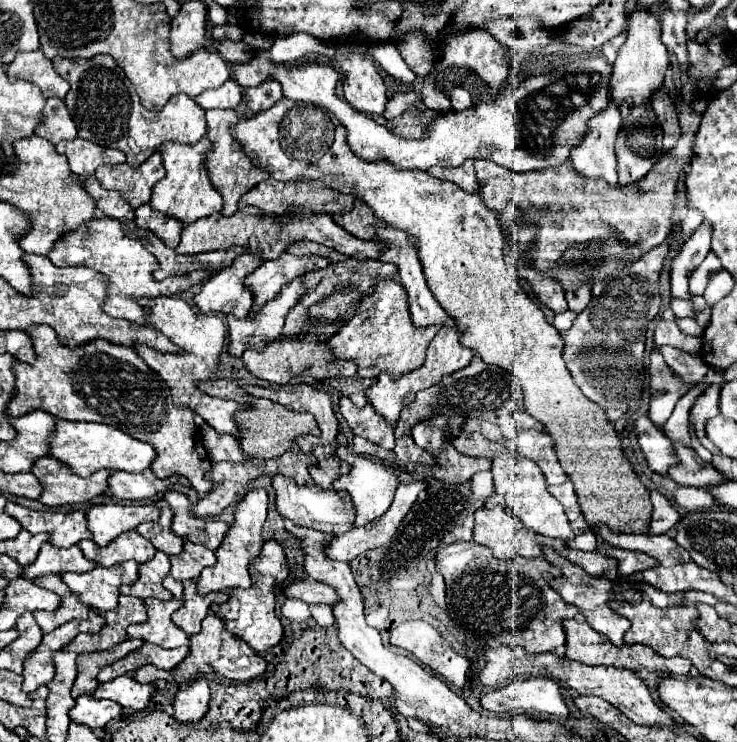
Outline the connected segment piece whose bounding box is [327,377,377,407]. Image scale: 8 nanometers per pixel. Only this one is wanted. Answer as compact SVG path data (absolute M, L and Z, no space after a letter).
M333 377L333 379L327 379L327 383L329 383L331 387L335 387L337 391L341 391L343 395L349 395L351 401L353 401L357 407L367 405L365 391L367 391L375 381L377 381L377 379L361 379L361 377Z

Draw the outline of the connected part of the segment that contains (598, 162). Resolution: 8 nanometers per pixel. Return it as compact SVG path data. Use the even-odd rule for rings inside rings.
M609 103L589 123L579 147L571 149L573 165L587 177L603 177L609 183L617 183L615 163L615 137L621 125L621 113L615 103Z

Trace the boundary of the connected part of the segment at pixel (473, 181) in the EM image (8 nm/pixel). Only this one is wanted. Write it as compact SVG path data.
M468 159L461 167L457 168L431 167L427 173L437 177L437 179L447 179L451 183L457 183L458 187L469 191L469 193L479 191L479 181L477 181L477 175L475 175L474 160L472 159Z

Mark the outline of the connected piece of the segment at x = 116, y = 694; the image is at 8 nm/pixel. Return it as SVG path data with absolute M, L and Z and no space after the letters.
M123 675L113 681L101 683L93 697L117 701L119 705L123 705L125 709L131 709L131 711L143 711L149 707L153 691L155 691L153 685L141 685L133 677Z

